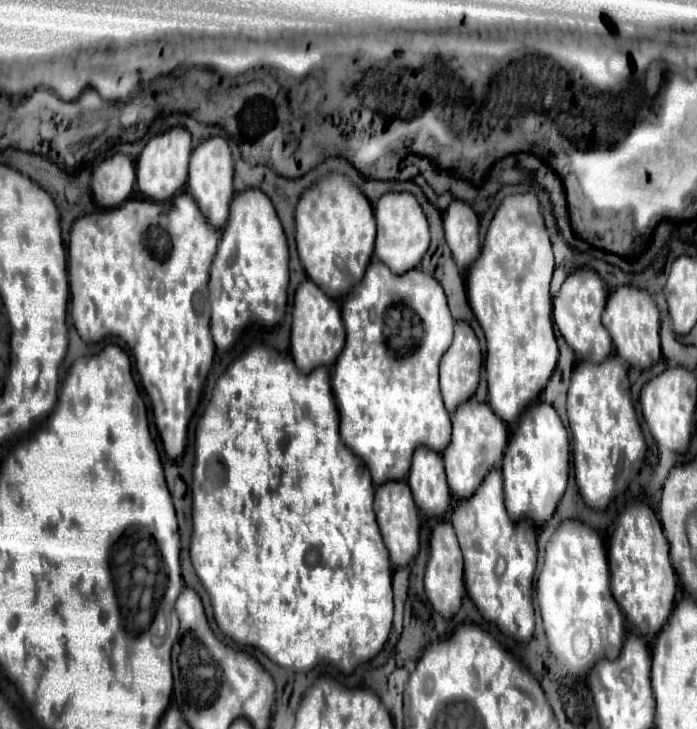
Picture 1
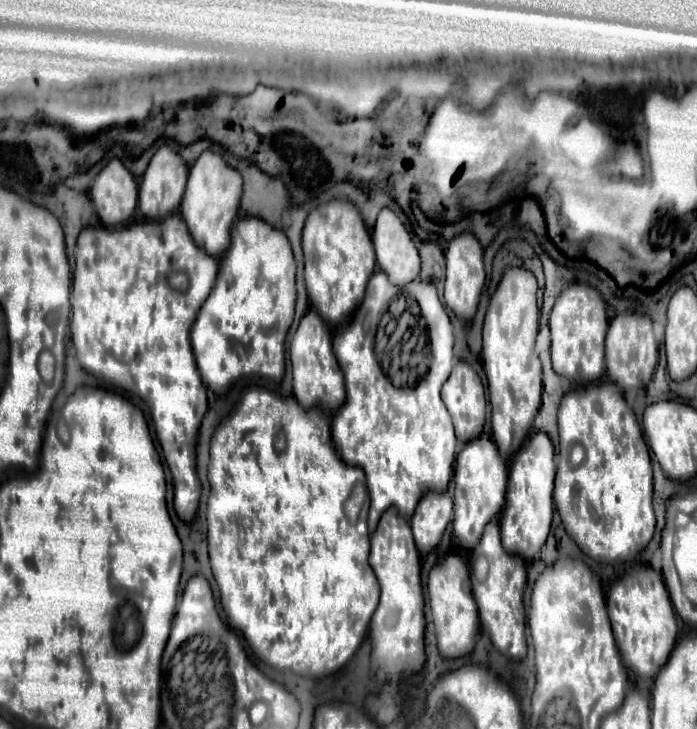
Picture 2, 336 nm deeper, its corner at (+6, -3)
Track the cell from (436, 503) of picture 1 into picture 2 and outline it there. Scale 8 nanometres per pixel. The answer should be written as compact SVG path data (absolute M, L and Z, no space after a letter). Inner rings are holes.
M432 491L420 499L410 519L414 543L420 555L428 555L432 549L440 545L442 533L450 521L452 521L452 499L448 493Z

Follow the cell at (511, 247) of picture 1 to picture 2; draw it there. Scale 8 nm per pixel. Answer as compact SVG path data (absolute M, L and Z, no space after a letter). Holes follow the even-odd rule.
M508 269L500 281L483 323L481 358L492 405L492 437L504 459L510 459L526 439L542 395L542 365L534 349L538 335L536 279L530 271Z

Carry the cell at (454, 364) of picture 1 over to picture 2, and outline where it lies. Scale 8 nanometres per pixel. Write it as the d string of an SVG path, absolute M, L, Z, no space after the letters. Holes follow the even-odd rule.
M466 361L454 365L442 387L442 401L452 415L460 443L468 443L482 433L486 421L486 393L480 377Z

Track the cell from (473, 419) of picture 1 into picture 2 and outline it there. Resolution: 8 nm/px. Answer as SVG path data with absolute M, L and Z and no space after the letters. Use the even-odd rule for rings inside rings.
M478 437L464 445L456 457L454 471L454 535L458 543L472 551L480 541L484 527L492 517L496 517L504 507L504 489L506 489L506 463L500 457L494 441L490 437Z

